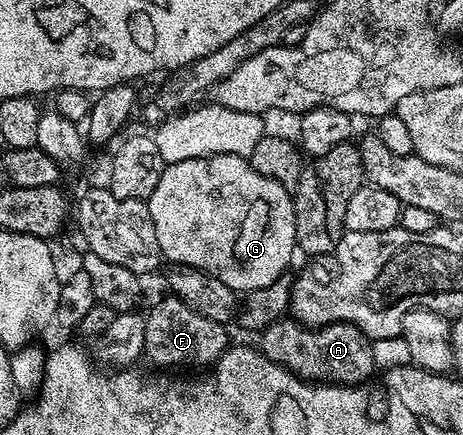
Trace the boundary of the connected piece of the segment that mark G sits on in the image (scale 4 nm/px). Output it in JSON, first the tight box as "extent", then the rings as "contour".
{"extent":[146,155,297,293],"contour":[[[212,155],[203,159],[190,159],[167,164],[164,172],[160,175],[158,185],[154,193],[150,193],[146,200],[150,209],[150,217],[154,221],[154,233],[158,233],[158,245],[160,254],[165,260],[169,259],[169,264],[181,267],[193,267],[203,271],[205,275],[214,277],[222,281],[232,291],[237,293],[247,293],[254,289],[262,289],[274,281],[278,281],[285,274],[284,271],[292,263],[292,254],[297,254],[296,243],[296,219],[295,204],[293,203],[293,192],[287,187],[283,187],[280,180],[272,178],[270,175],[263,175],[259,169],[250,165],[247,158],[238,155]]]}

